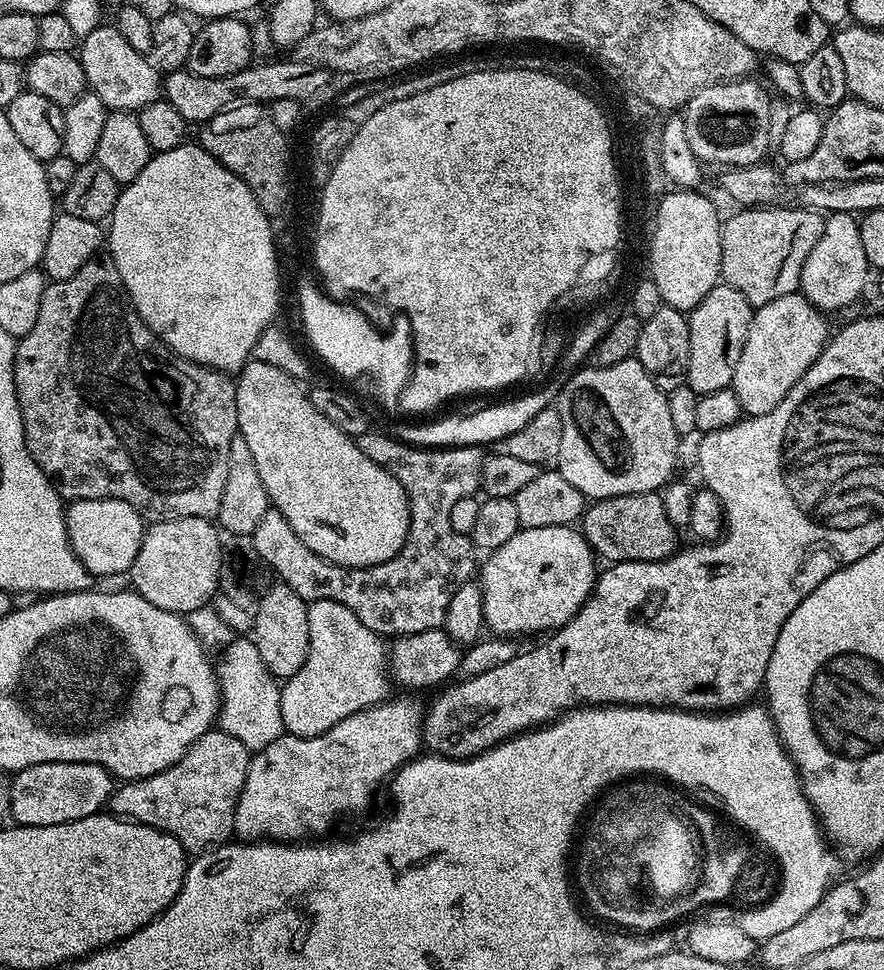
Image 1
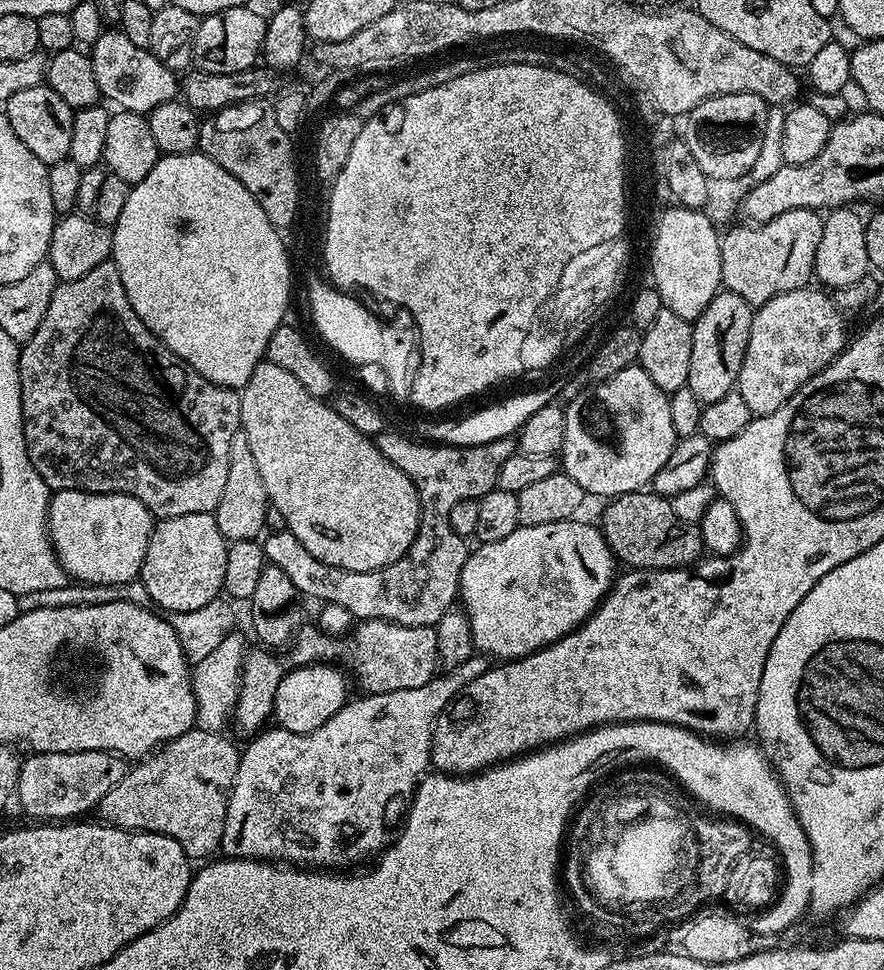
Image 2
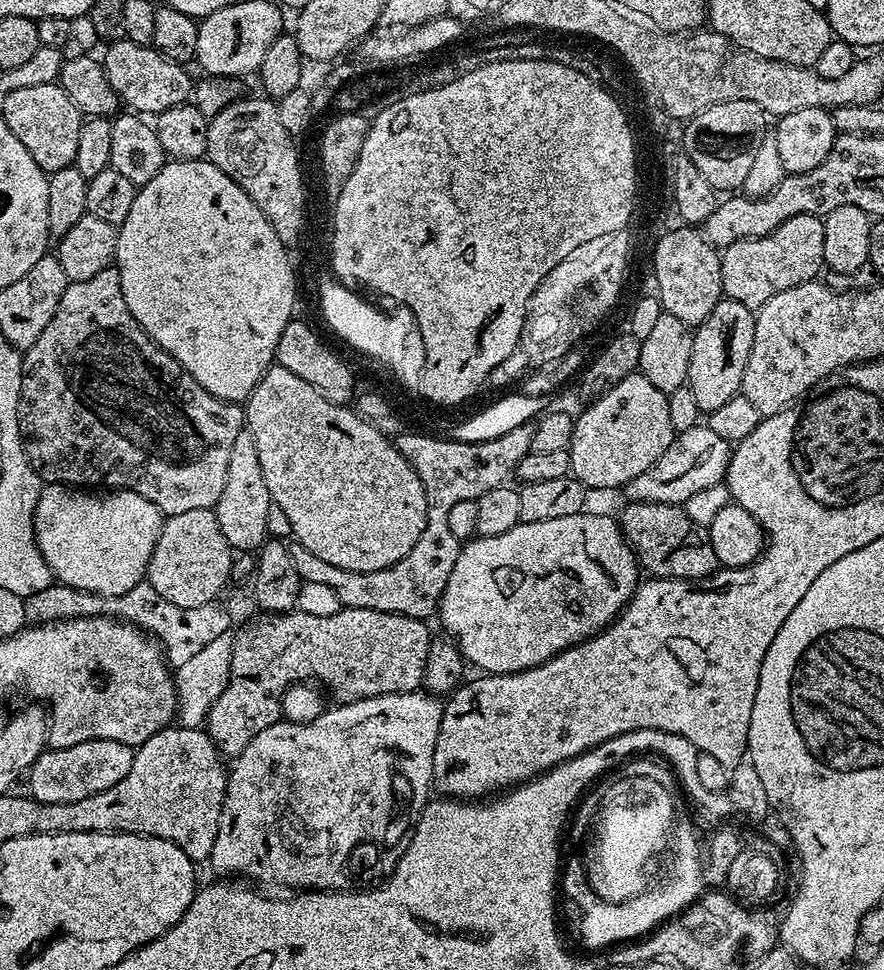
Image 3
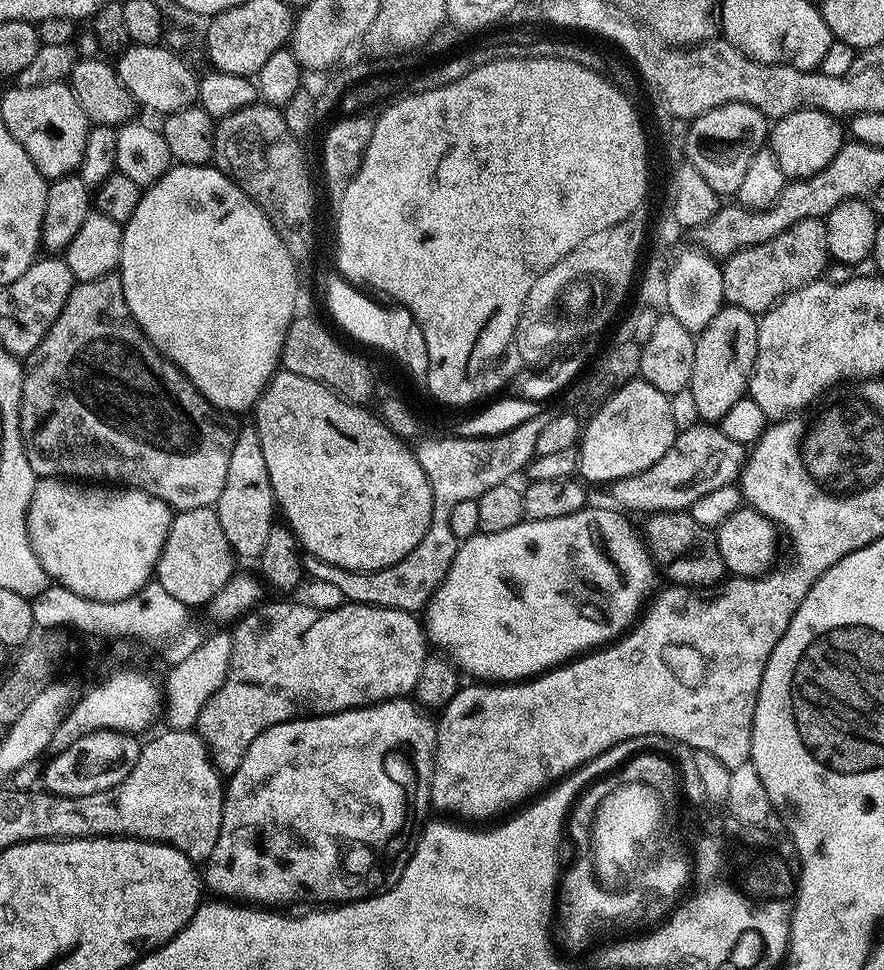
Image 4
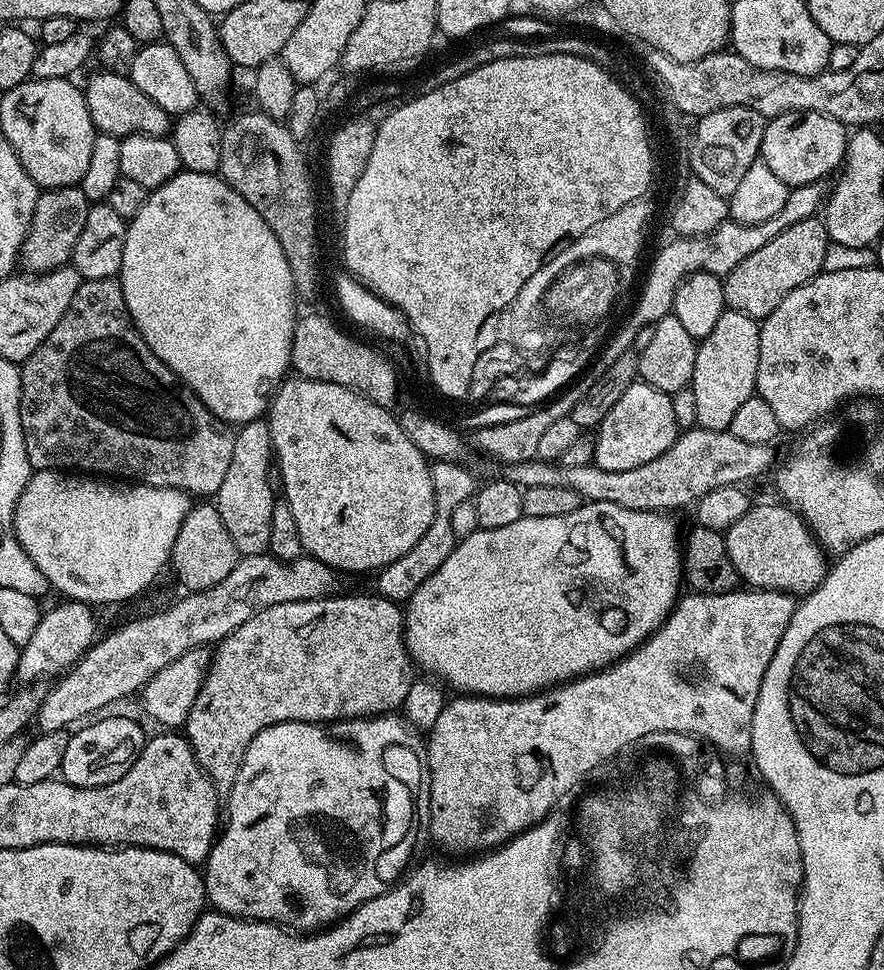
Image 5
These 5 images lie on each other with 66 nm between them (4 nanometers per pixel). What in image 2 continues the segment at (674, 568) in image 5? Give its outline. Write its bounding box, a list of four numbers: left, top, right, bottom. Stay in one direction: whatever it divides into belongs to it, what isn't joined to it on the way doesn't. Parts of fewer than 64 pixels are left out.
[458,519,618,662]

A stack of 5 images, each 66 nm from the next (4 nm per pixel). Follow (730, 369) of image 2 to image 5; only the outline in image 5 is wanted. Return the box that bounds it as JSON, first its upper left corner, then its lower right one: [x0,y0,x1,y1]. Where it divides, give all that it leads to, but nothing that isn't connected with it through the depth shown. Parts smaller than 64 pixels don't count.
[690,310,759,432]

